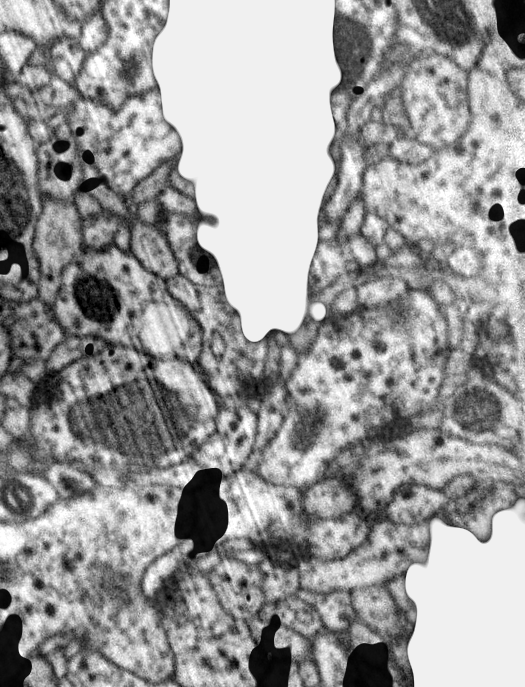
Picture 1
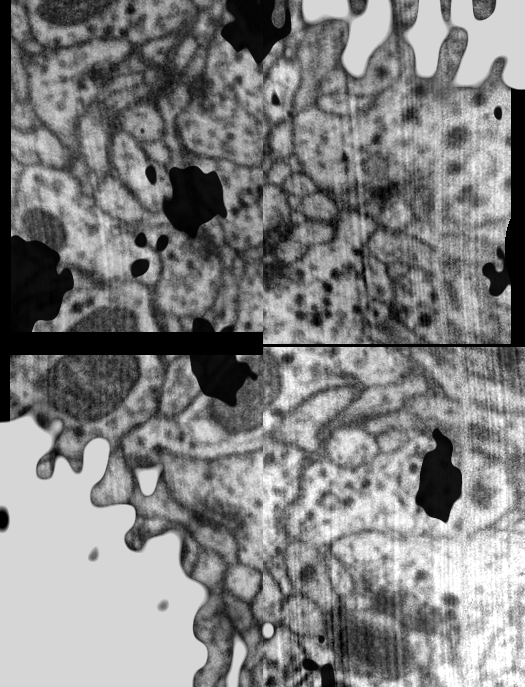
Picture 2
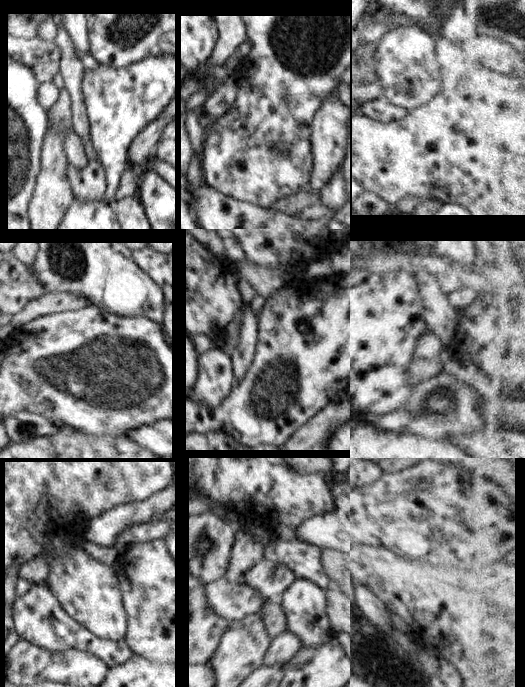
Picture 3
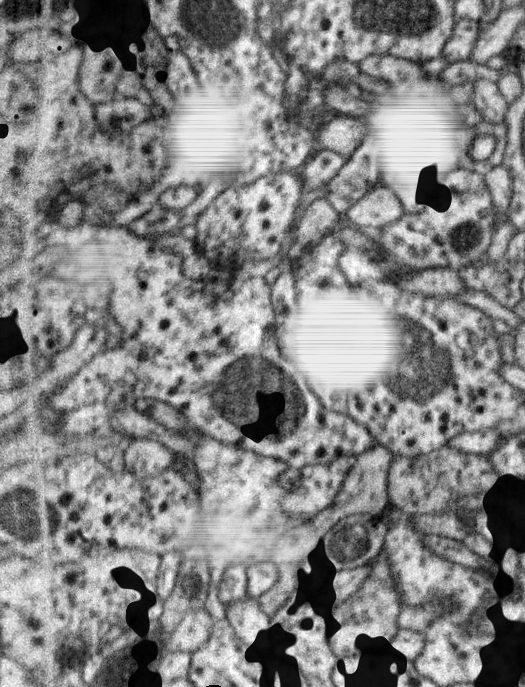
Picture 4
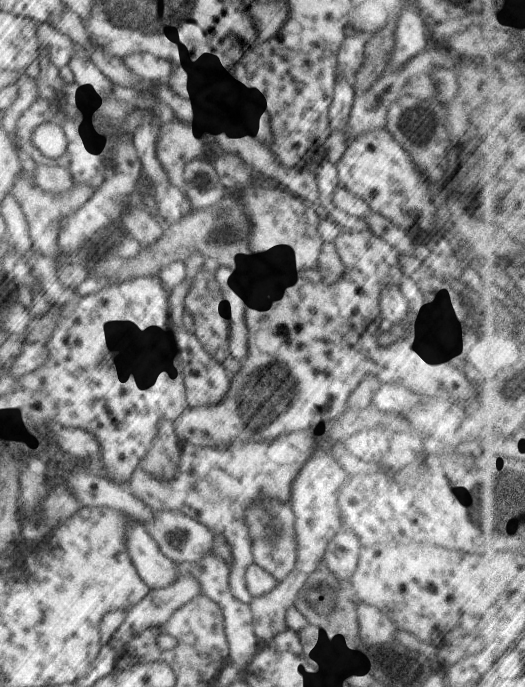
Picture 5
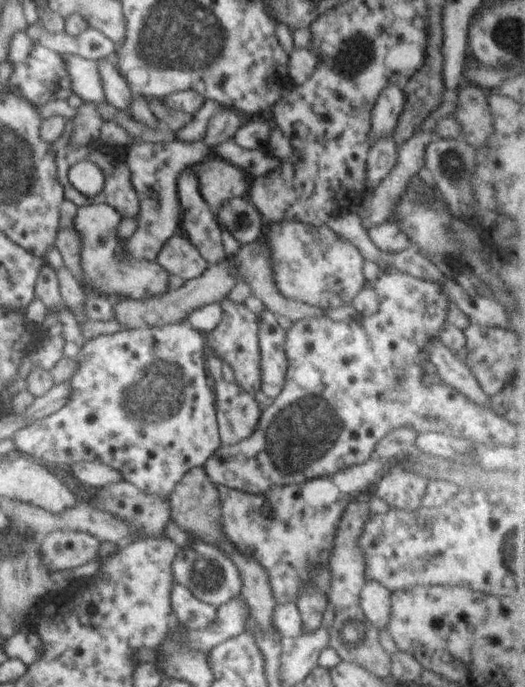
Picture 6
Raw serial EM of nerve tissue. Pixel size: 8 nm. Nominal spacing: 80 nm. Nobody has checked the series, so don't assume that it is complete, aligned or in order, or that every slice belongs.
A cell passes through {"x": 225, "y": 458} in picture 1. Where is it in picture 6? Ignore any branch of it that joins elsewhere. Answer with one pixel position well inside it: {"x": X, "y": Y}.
{"x": 238, "y": 413}

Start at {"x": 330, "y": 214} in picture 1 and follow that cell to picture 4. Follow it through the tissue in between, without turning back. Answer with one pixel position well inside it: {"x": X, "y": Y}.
{"x": 179, "y": 78}

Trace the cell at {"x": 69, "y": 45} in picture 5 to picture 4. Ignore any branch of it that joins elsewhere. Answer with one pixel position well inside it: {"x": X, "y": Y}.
{"x": 490, "y": 42}

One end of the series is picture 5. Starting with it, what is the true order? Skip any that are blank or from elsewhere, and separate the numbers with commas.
5, 6, 4, 2, 3, 1

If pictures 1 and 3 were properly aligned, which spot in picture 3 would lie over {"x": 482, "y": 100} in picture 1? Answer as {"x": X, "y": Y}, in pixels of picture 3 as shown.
{"x": 453, "y": 69}

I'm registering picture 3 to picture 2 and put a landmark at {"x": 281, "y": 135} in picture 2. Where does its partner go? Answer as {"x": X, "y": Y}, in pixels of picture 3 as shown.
{"x": 335, "y": 166}

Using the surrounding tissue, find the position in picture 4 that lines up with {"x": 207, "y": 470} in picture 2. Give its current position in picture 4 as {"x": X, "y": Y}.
{"x": 303, "y": 474}

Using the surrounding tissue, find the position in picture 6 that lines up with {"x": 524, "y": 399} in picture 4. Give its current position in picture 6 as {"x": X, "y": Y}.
{"x": 35, "y": 427}

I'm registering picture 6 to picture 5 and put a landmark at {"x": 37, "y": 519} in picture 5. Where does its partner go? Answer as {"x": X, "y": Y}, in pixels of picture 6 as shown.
{"x": 69, "y": 554}

